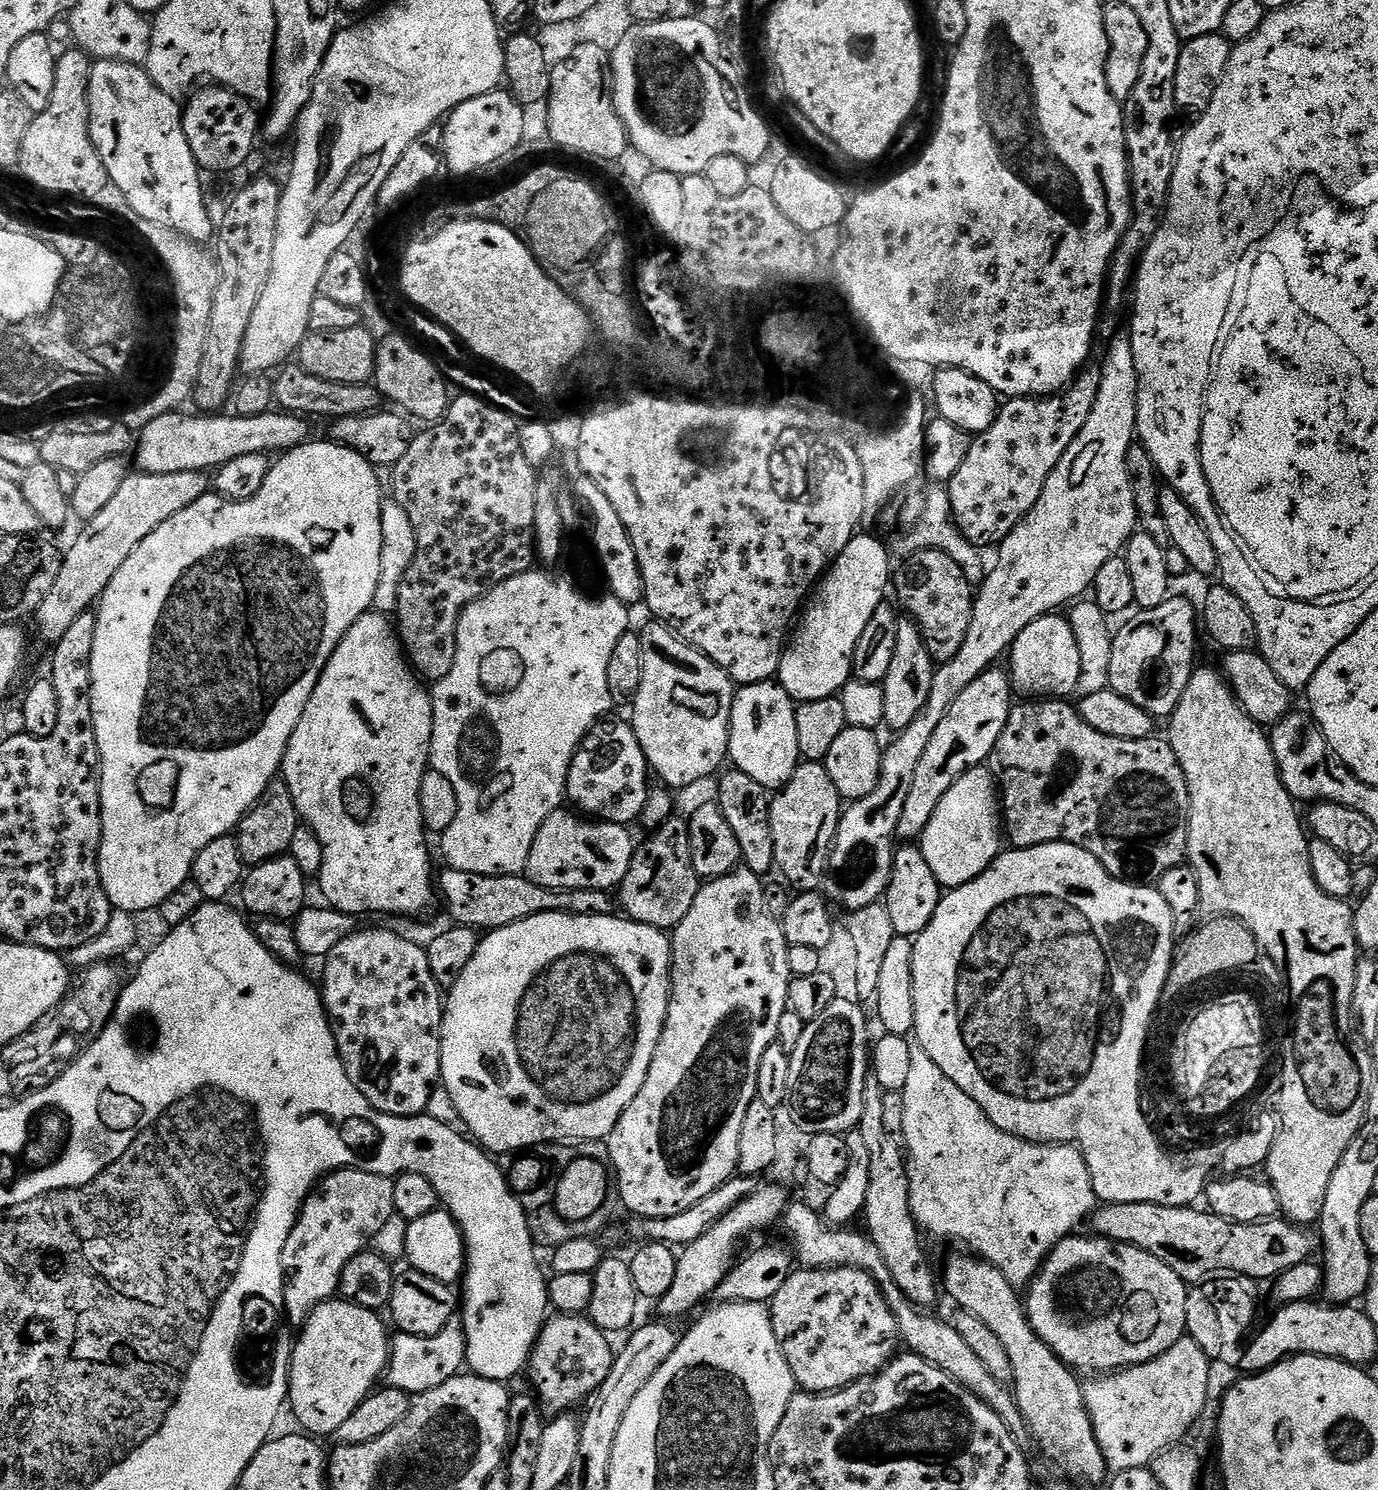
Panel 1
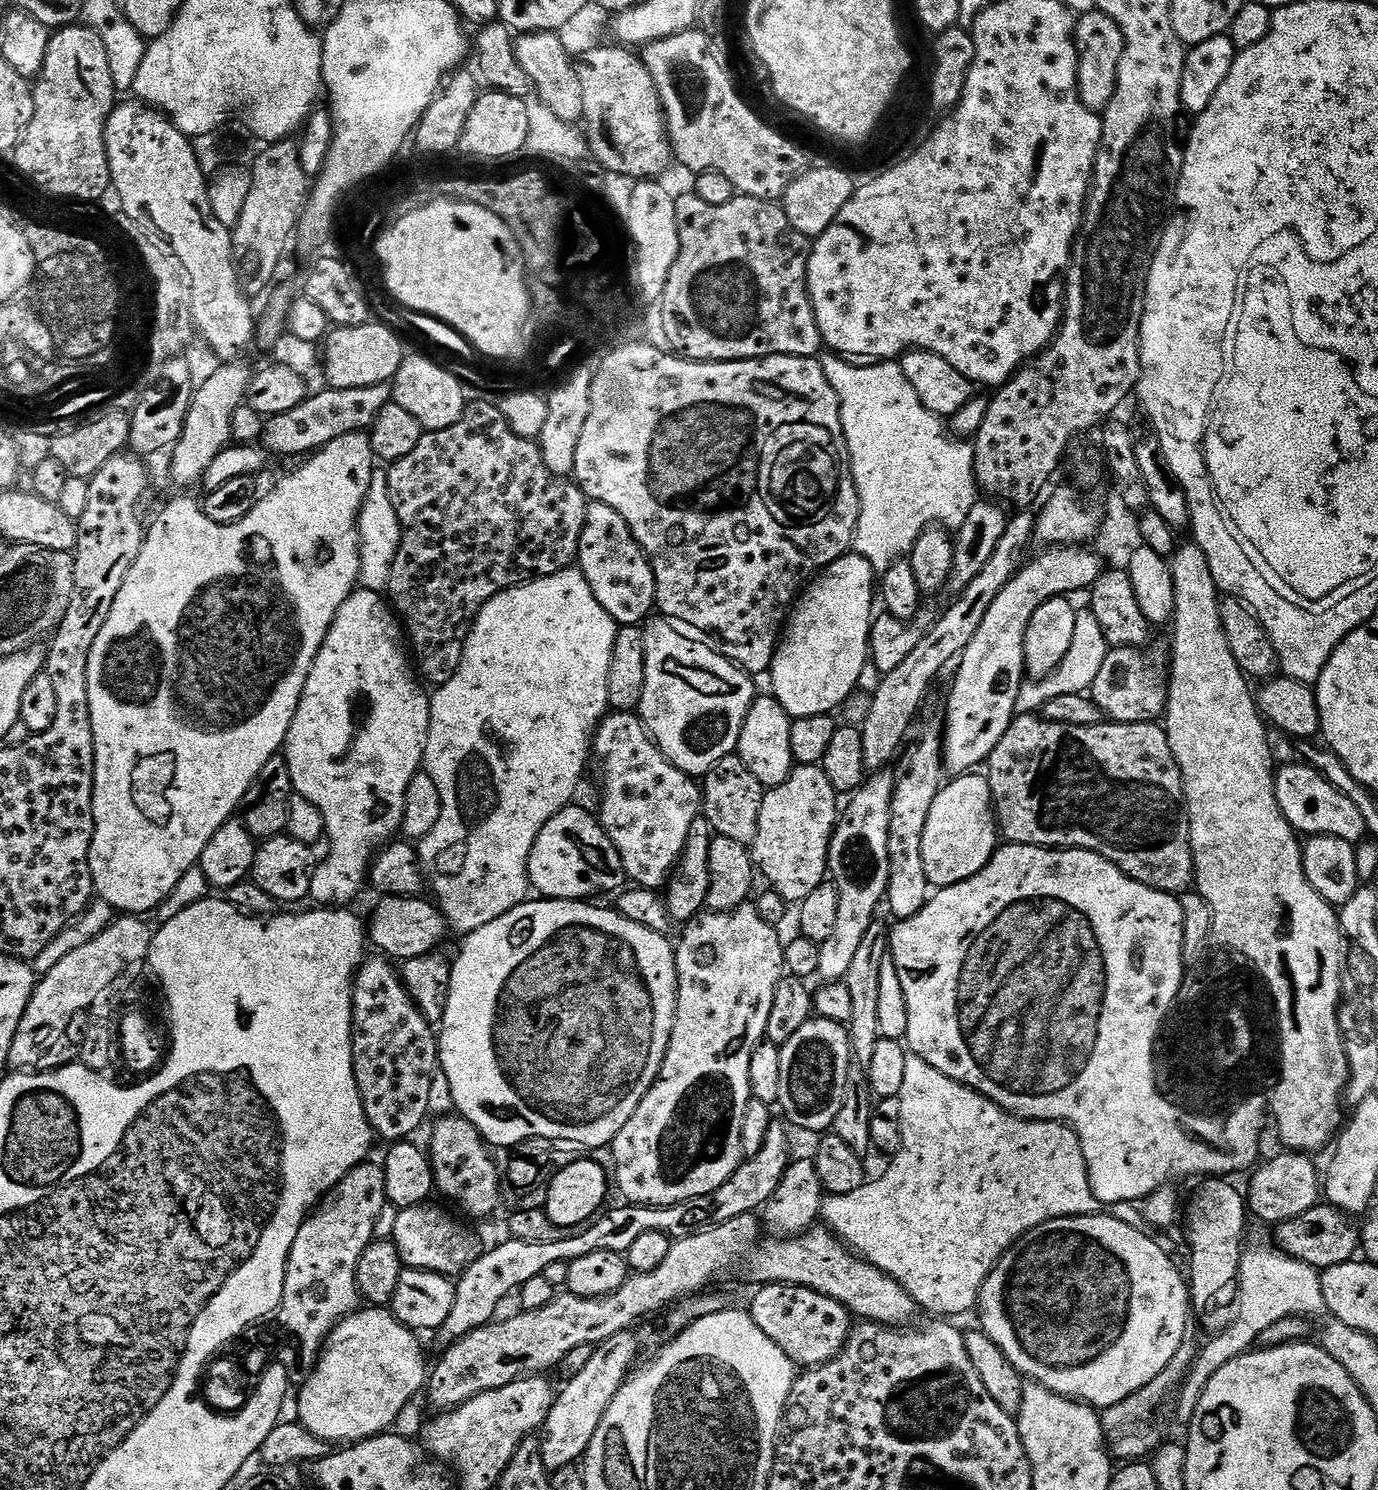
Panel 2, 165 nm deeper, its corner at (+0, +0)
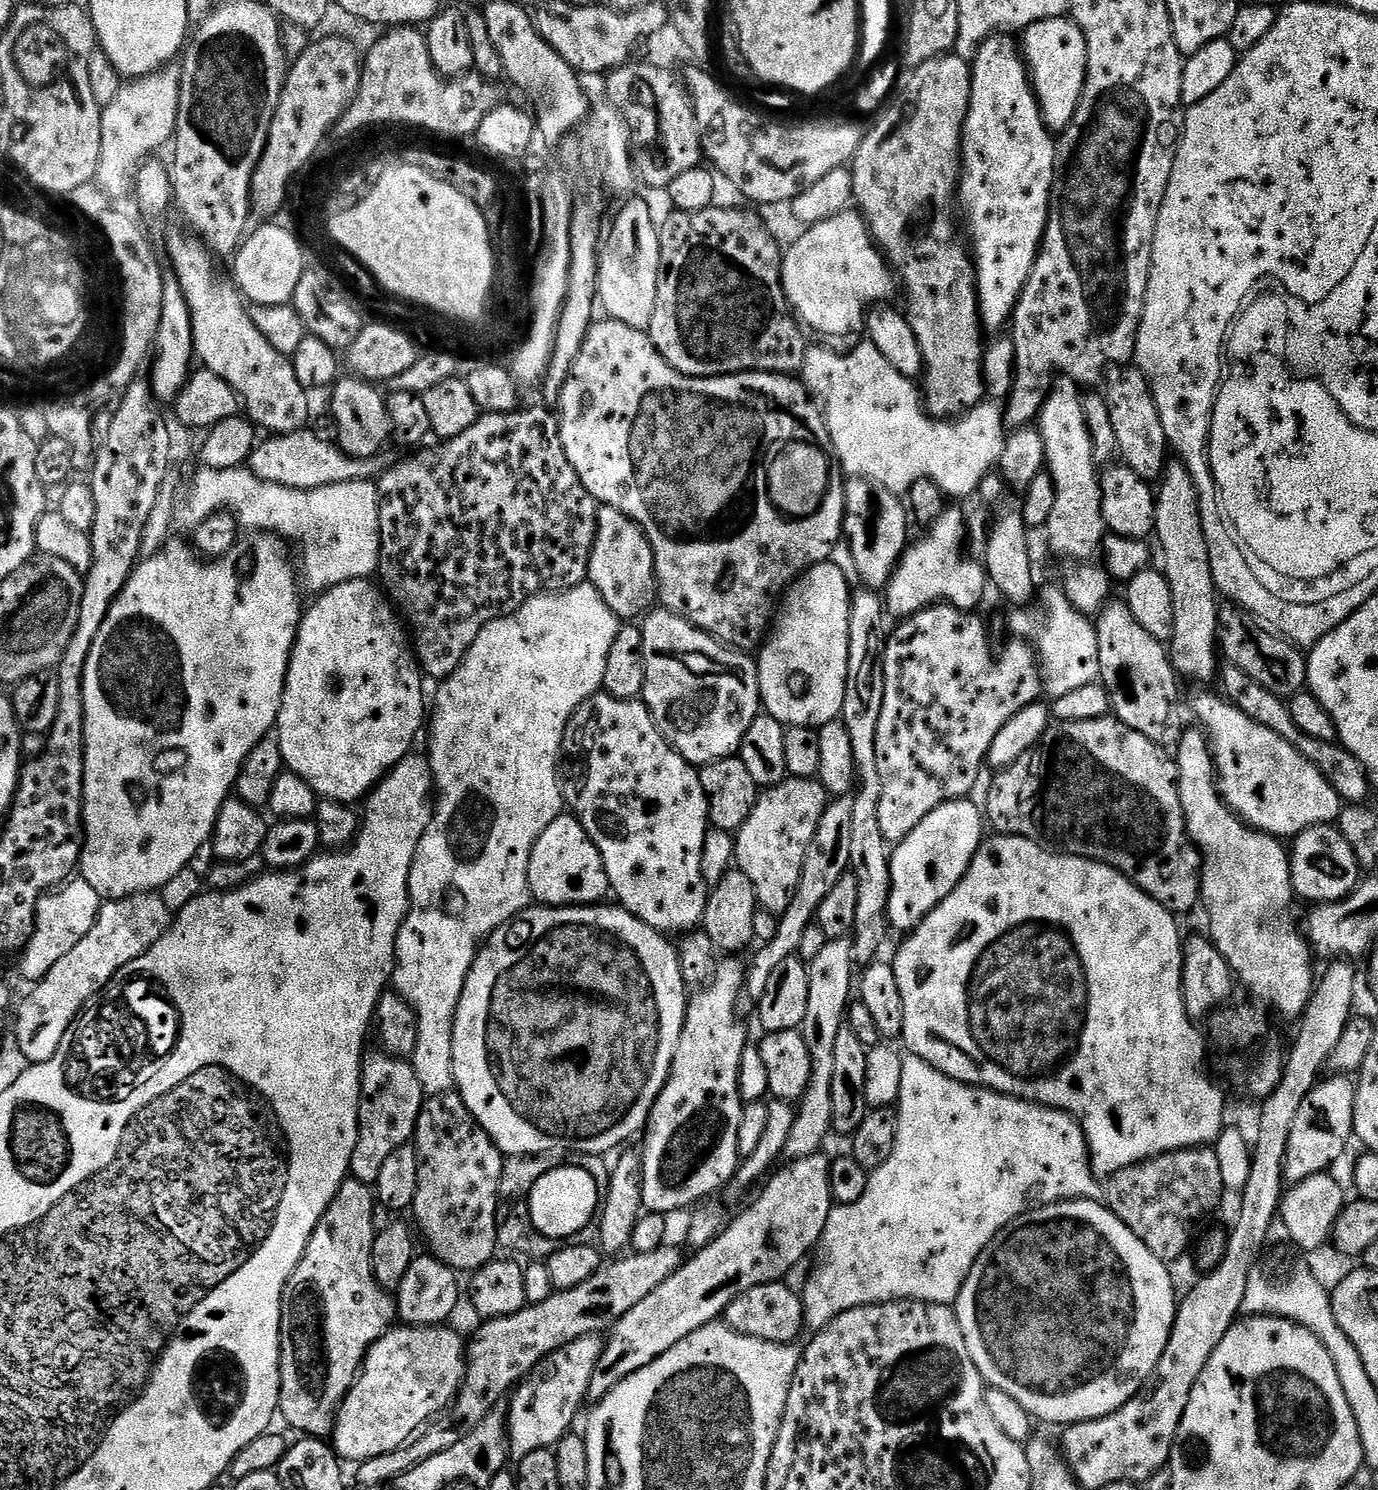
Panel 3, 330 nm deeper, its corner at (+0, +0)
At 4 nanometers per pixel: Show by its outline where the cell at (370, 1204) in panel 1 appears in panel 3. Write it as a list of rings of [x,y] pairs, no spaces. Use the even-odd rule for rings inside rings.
[[[349,1178],[345,1180],[344,1185],[334,1194],[326,1214],[318,1222],[294,1274],[284,1285],[284,1297],[282,1298],[282,1318],[280,1319],[280,1407],[279,1415],[284,1416],[284,1420],[293,1428],[308,1438],[328,1438],[331,1437],[332,1430],[336,1426],[336,1415],[346,1398],[346,1394],[356,1383],[356,1377],[359,1376],[361,1368],[364,1366],[364,1356],[368,1348],[375,1342],[379,1336],[384,1335],[389,1328],[393,1327],[394,1321],[398,1316],[398,1309],[393,1293],[374,1278],[372,1273],[372,1243],[377,1232],[374,1230],[374,1208],[378,1203],[376,1193],[371,1183],[365,1182],[359,1178]]]

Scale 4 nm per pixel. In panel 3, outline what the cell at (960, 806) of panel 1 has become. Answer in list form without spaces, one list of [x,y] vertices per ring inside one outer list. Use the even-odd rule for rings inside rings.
[[[971,798],[947,800],[942,806],[926,814],[926,818],[922,818],[922,822],[918,822],[918,826],[910,830],[908,837],[891,849],[892,889],[888,899],[888,923],[895,931],[897,928],[901,934],[907,934],[919,924],[925,923],[959,889],[960,879],[966,874],[970,862],[976,858],[976,853],[981,851],[982,841],[985,839],[984,828],[986,829],[985,813],[978,806],[974,806]]]

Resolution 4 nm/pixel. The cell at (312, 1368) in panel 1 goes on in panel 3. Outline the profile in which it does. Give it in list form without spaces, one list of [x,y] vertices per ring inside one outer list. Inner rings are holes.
[[[393,1326],[371,1344],[330,1437],[341,1461],[363,1462],[403,1448],[456,1399],[466,1371],[466,1340],[448,1327]]]

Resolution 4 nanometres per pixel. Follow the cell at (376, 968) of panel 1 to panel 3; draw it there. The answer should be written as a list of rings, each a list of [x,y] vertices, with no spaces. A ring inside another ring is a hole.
[[[369,1051],[360,1065],[358,1142],[352,1155],[353,1177],[375,1182],[386,1158],[415,1137],[418,1114],[424,1108],[424,1087],[411,1062],[390,1052]]]

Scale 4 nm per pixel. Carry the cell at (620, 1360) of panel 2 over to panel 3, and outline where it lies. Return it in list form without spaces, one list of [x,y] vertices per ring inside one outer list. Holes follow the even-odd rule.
[[[823,1151],[815,1152],[813,1156],[793,1160],[785,1163],[779,1170],[773,1171],[759,1189],[760,1197],[745,1212],[738,1213],[733,1220],[731,1217],[724,1231],[719,1232],[705,1248],[699,1249],[693,1260],[685,1259],[680,1269],[670,1274],[670,1278],[666,1278],[666,1282],[662,1282],[658,1290],[651,1292],[647,1298],[642,1298],[642,1302],[638,1302],[638,1306],[634,1306],[630,1314],[626,1314],[619,1322],[612,1325],[602,1358],[598,1358],[598,1366],[594,1366],[594,1378],[590,1378],[589,1401],[599,1402],[602,1398],[606,1398],[606,1394],[610,1394],[610,1390],[614,1390],[618,1382],[650,1366],[650,1362],[666,1354],[666,1350],[678,1346],[682,1338],[694,1334],[699,1328],[719,1321],[730,1306],[730,1302],[738,1298],[738,1294],[746,1294],[746,1290],[754,1286],[783,1281],[787,1272],[794,1271],[807,1258],[808,1251],[811,1248],[813,1251],[819,1245],[826,1230],[826,1218],[830,1218],[830,1210],[834,1206],[831,1190],[833,1161],[824,1155]]]

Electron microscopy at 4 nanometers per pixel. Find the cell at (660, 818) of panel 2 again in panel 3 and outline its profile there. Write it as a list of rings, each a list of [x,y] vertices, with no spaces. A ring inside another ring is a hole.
[[[603,690],[595,692],[582,706],[574,710],[570,722],[566,726],[564,735],[564,750],[562,753],[562,791],[565,805],[570,809],[571,815],[575,816],[590,834],[594,846],[598,846],[598,854],[602,854],[602,862],[606,866],[608,886],[611,895],[617,896],[619,907],[631,912],[642,922],[646,922],[651,928],[655,928],[664,934],[672,934],[675,928],[683,930],[696,930],[701,927],[704,911],[708,905],[710,885],[704,881],[702,874],[702,850],[708,837],[710,821],[708,819],[708,799],[702,790],[700,773],[697,765],[690,763],[677,748],[673,748],[670,741],[660,732],[660,728],[654,722],[647,704],[643,699],[623,700],[614,698],[610,693]]]

